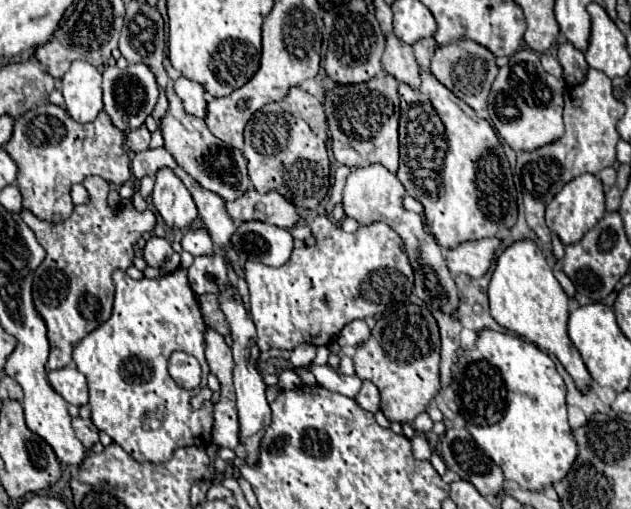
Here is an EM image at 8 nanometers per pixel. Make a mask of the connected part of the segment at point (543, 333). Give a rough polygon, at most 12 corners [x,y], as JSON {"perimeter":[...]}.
{"perimeter":[[531,240],[489,282],[491,316],[591,386],[567,336],[569,296]]}

